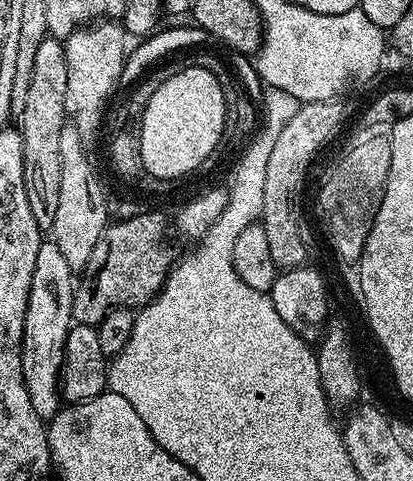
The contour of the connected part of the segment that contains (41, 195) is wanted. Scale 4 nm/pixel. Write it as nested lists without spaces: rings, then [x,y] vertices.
[[[48,37],[40,41],[40,46],[36,49],[32,82],[28,85],[24,113],[20,116],[20,130],[24,141],[24,190],[28,193],[32,217],[36,217],[36,225],[44,233],[53,228],[56,208],[60,202],[60,133],[68,125],[64,105],[67,89],[68,57],[65,42]]]

